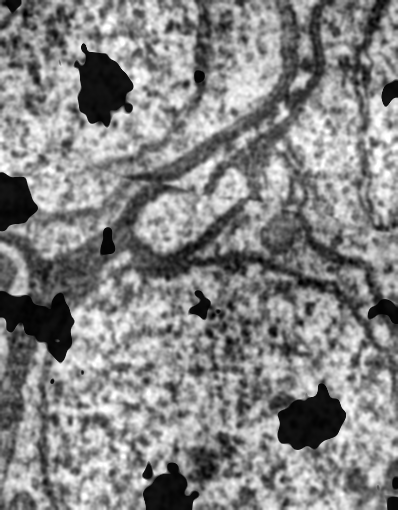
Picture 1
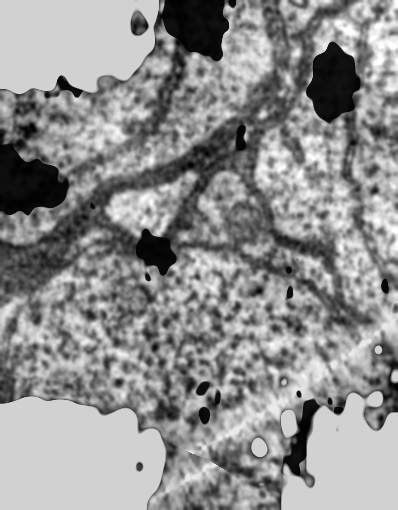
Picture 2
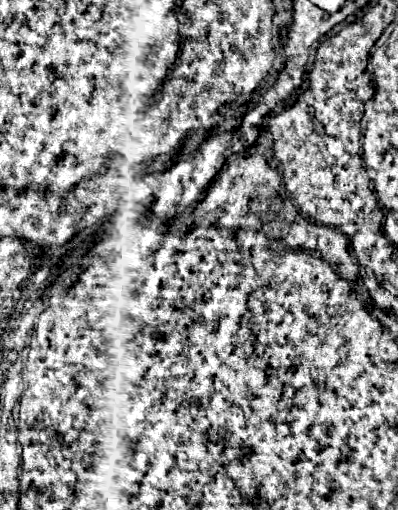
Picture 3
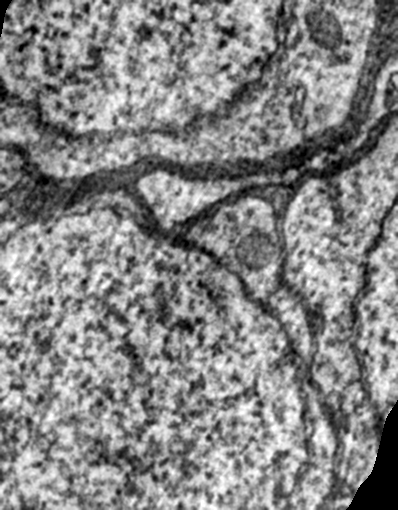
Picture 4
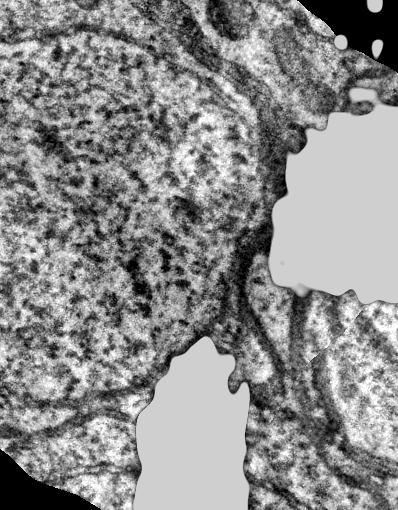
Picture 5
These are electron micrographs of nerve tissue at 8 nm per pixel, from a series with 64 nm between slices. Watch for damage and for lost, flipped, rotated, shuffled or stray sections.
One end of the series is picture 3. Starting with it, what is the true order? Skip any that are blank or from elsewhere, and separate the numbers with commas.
3, 4, 2, 5, 1

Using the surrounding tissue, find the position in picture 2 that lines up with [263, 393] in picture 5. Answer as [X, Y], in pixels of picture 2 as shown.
[246, 169]

